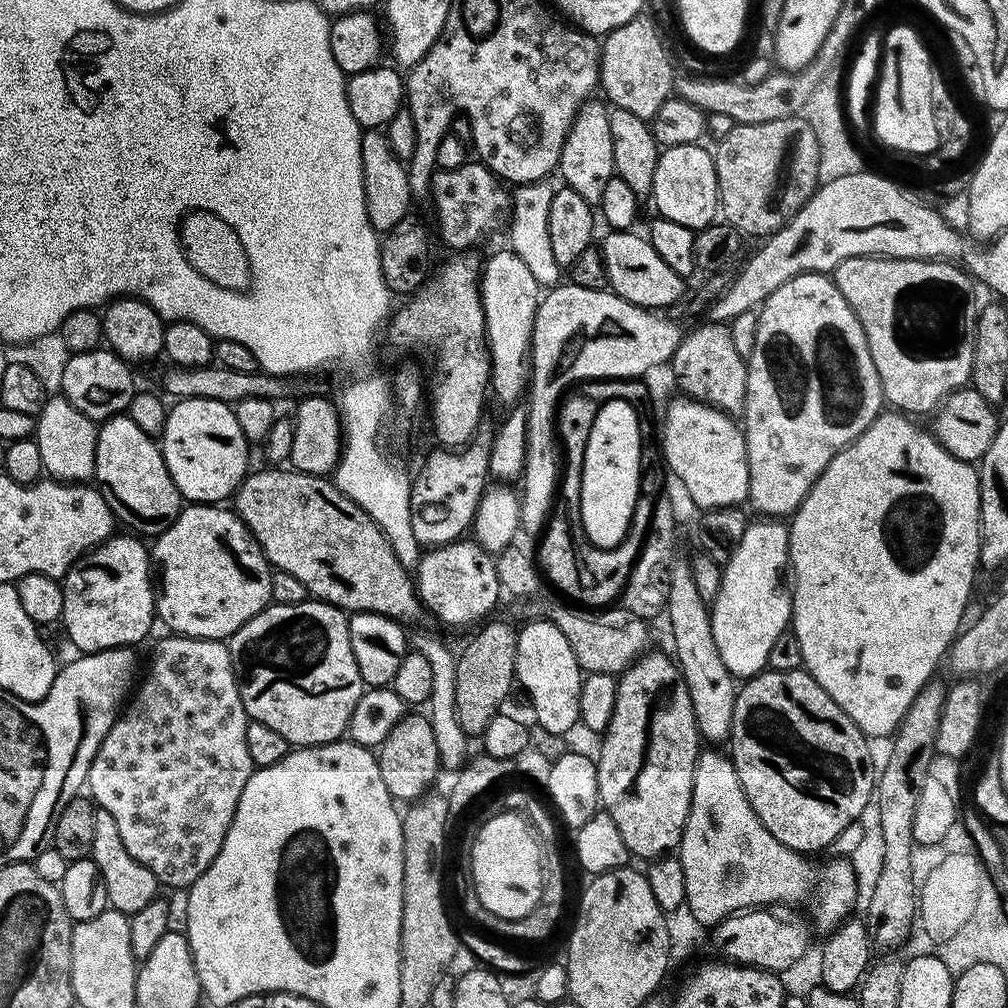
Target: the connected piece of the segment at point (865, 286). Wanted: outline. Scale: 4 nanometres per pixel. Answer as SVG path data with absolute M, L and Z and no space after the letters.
M859 256L843 260L834 273L834 279L838 290L846 298L846 302L854 310L858 322L862 322L864 333L868 339L870 358L874 358L874 366L878 370L878 378L882 382L884 399L893 409L904 414L912 412L928 412L939 409L940 405L952 395L953 392L965 387L969 383L974 362L974 350L976 349L976 319L980 317L982 302L987 301L990 290L986 285L977 282L963 267L943 260L890 260L887 258L869 258Z

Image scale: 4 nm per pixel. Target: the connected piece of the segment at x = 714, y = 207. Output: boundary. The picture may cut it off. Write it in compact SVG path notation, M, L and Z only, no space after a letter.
M703 143L673 144L665 147L658 158L658 166L654 170L654 182L652 183L651 203L656 203L656 208L661 217L670 222L678 222L682 226L693 230L708 227L717 219L720 207L720 191L718 190L718 178L716 177L716 161L713 153L704 149Z

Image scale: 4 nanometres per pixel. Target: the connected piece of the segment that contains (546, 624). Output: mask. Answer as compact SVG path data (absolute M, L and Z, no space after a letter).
M532 620L524 629L522 627L519 629L517 650L515 679L519 686L521 684L528 691L528 696L532 699L533 706L536 707L535 723L541 724L546 730L550 730L550 734L555 736L568 734L568 731L575 724L577 726L580 720L579 696L582 673L578 662L566 655L568 643L562 634L562 630L558 630L558 626L554 626L549 620Z

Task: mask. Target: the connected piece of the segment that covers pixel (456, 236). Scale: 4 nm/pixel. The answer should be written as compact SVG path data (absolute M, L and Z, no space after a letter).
M467 162L458 170L445 172L437 170L430 185L430 204L436 207L436 220L440 223L440 236L454 250L472 250L475 244L488 240L495 234L496 228L505 227L510 216L510 192L498 179L497 173L491 172L485 164Z

